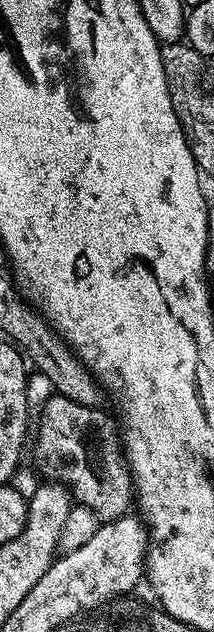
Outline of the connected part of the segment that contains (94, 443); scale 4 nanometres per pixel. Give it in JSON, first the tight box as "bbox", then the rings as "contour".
{"bbox":[34,394,132,521],"contour":[[[57,394],[51,397],[42,408],[42,417],[38,420],[38,437],[34,440],[34,456],[46,475],[43,477],[61,484],[70,493],[75,505],[92,510],[98,515],[99,521],[119,520],[131,511],[132,481],[115,421],[110,421],[97,407],[78,405],[73,400]]]}

